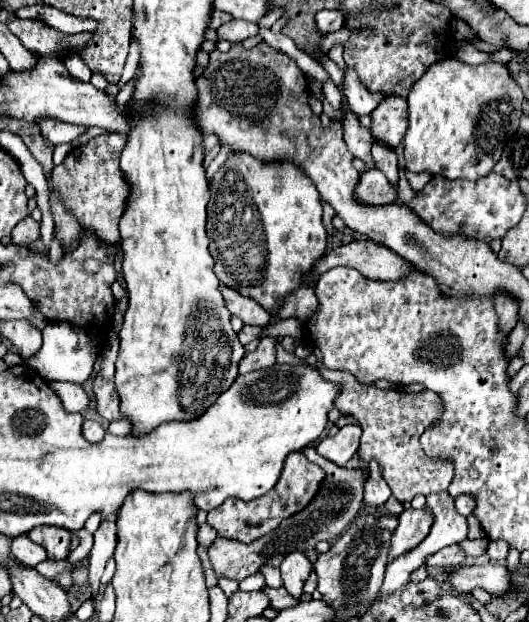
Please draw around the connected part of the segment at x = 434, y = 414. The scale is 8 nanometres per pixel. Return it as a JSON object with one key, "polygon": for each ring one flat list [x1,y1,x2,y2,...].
{"polygon":[[319,366,319,370,327,380,343,386,341,394,335,400,335,406,343,414,351,414,363,428,359,446,361,460,363,464,367,464,369,460,377,460,379,466,383,466,383,478,399,502,411,502,417,494,427,496,431,492,447,490,453,478,453,466,445,460,427,458,419,444,419,436,423,434,423,430,443,412,443,402,435,392,425,390,413,394,401,390,379,390,375,386,361,384,349,372,327,370,323,366]]}

